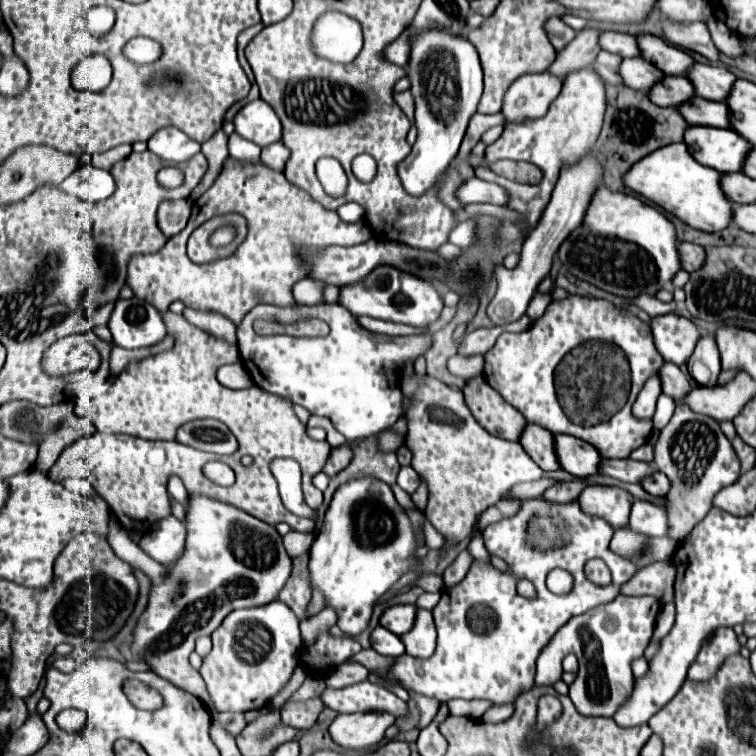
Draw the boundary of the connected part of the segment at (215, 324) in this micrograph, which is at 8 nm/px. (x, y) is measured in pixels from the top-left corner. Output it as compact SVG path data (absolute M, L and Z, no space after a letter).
M202 312L202 328L200 330L204 330L210 336L226 340L228 344L236 344L236 328L234 328L234 324L230 320L226 320L224 316L220 316L220 314Z

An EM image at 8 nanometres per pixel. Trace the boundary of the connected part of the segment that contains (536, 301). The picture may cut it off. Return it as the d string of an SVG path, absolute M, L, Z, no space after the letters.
M536 292L527 308L527 316L532 321L537 320L544 314L547 306L550 304L551 301L551 294Z

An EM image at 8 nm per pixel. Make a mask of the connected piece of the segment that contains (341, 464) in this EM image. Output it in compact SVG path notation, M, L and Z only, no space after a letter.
M340 446L340 448L334 448L328 462L326 462L326 468L322 472L326 472L330 478L336 476L340 470L344 470L348 464L352 462L352 450L346 448L346 446Z

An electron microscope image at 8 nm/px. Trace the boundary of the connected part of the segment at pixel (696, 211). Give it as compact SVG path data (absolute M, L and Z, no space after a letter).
M680 142L654 150L642 162L634 164L628 176L624 176L624 184L686 222L690 228L702 232L720 232L732 224L734 216L734 202L722 192L720 176L720 172L698 164L690 154L688 146Z

